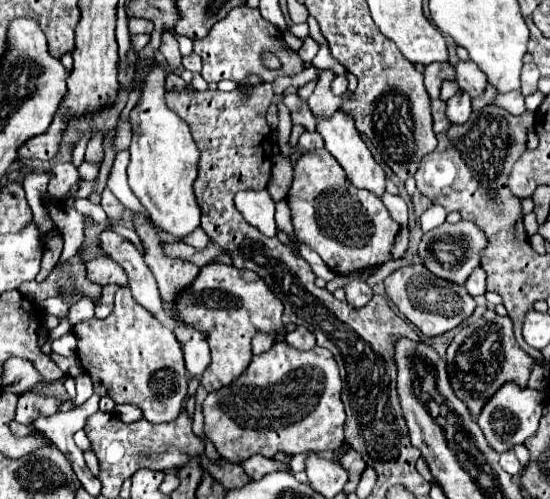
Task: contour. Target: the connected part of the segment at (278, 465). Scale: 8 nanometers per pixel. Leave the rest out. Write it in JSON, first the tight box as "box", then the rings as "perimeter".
{"box":[243,455,291,479],"perimeter":[[[261,455],[249,457],[243,463],[243,469],[245,469],[245,473],[251,479],[263,479],[267,473],[273,473],[273,471],[287,471],[287,473],[291,473],[291,467],[289,465],[285,465],[281,461],[275,461],[275,459],[265,459]]]}

